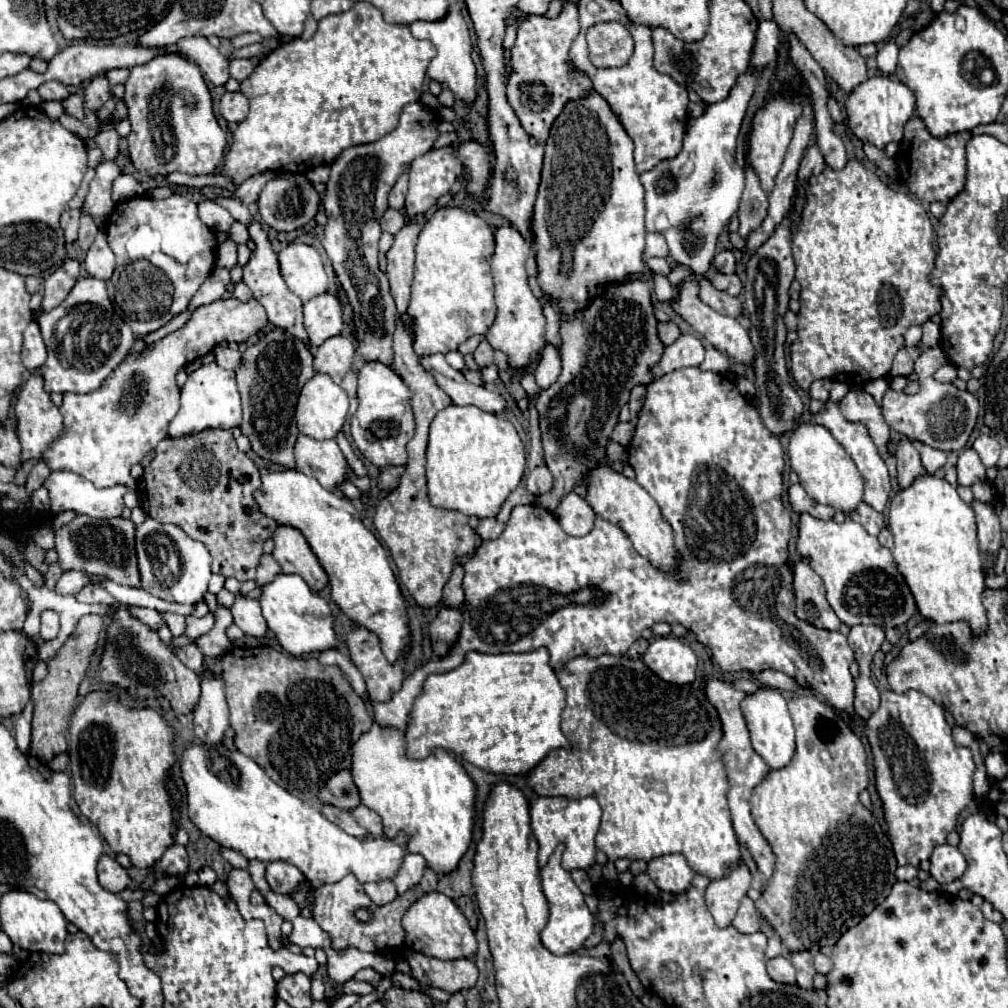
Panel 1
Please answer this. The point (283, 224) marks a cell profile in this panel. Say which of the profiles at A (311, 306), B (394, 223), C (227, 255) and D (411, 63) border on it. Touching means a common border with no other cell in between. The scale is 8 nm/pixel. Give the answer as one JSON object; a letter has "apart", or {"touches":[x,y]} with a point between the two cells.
{"A":"apart","B":"apart","C":"apart","D":{"touches":[296,172]}}

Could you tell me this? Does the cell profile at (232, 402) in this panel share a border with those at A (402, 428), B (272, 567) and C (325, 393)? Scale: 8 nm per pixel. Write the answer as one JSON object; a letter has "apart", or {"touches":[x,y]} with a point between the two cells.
{"A":"apart","B":"apart","C":"apart"}

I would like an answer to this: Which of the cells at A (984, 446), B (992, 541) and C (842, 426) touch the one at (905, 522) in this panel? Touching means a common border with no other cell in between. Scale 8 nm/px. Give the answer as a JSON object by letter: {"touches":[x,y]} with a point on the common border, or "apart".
{"A":"apart","B":{"touches":[976,531]},"C":{"touches":[889,501]}}

